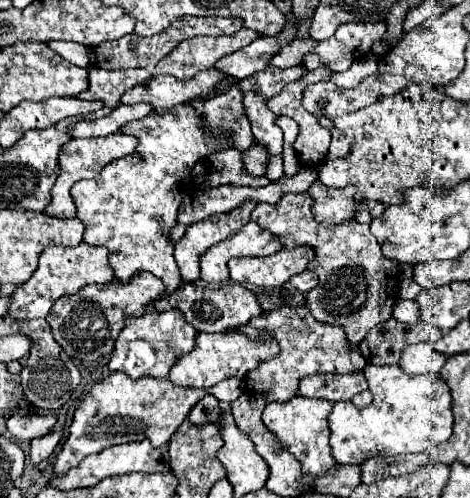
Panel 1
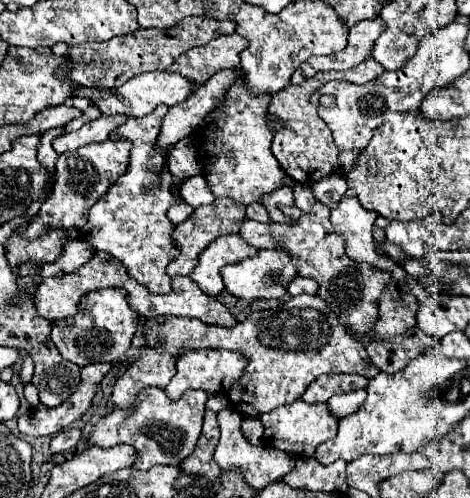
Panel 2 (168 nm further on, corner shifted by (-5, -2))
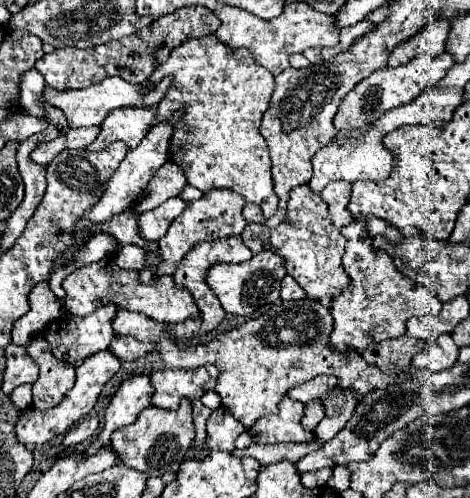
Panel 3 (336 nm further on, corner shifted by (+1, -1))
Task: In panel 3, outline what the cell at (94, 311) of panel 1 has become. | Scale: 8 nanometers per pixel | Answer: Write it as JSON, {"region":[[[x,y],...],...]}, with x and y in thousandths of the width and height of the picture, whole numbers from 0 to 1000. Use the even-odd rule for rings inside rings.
{"region":[[[221,610],[209,622],[200,622],[200,631],[187,631],[187,635],[136,631],[123,643],[106,647],[106,655],[98,659],[98,675],[94,679],[106,687],[111,711],[123,723],[136,723],[136,727],[153,731],[157,739],[166,739],[187,715],[196,715],[204,707],[217,707],[217,703],[230,703],[238,679],[247,675],[243,663],[238,663],[238,643],[247,635],[247,622],[251,622],[251,614]]]}

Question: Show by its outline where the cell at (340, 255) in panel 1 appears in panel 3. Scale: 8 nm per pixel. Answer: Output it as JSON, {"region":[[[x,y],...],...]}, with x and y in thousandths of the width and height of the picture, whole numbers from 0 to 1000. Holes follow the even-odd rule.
{"region":[[[634,373],[617,386],[613,430],[596,454],[566,458],[557,450],[528,450],[515,466],[515,482],[540,510],[553,502],[587,506],[604,522],[613,550],[651,582],[655,598],[711,598],[745,570],[745,558],[728,538],[736,482],[723,462],[706,454],[694,406],[655,373]]]}

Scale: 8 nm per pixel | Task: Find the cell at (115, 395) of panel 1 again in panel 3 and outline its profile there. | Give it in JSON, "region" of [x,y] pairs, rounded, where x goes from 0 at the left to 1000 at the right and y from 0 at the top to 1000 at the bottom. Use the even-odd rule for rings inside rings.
{"region":[[[391,799],[379,823],[340,823],[328,815],[302,823],[285,851],[247,863],[238,876],[238,900],[260,916],[260,928],[268,936],[311,948],[315,956],[349,956],[357,948],[379,948],[383,932],[400,916],[413,876],[409,811]]]}

